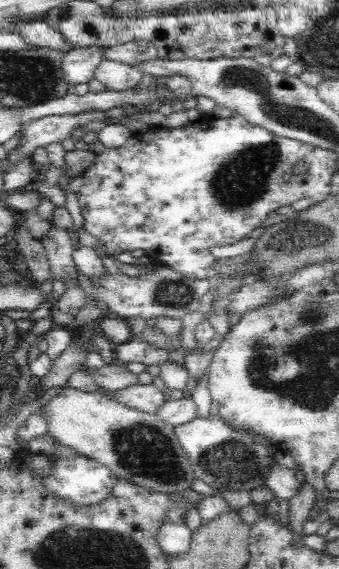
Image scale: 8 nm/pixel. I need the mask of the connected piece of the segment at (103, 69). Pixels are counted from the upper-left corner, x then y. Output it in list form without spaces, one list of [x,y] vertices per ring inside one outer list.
[[[105,58],[95,69],[97,78],[108,90],[131,90],[143,76],[143,72],[118,61]]]

